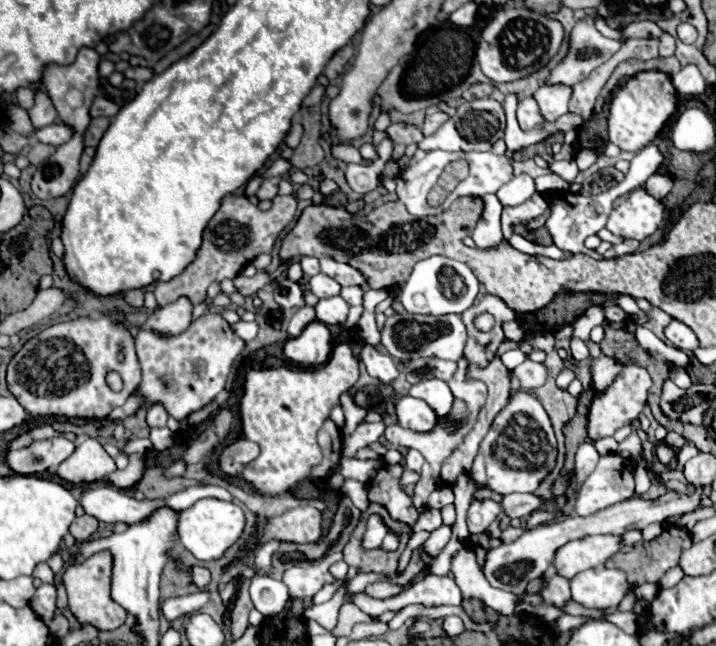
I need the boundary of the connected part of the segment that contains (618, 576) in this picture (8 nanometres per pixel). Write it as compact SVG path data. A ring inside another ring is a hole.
M607 567L588 569L570 579L572 599L590 609L614 609L630 589L624 571Z

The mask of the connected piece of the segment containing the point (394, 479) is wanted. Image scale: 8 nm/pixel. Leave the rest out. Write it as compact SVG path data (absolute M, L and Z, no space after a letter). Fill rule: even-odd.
M384 465L368 483L368 499L384 505L394 521L416 523L418 513L412 507L412 499L400 487L402 471L402 465Z

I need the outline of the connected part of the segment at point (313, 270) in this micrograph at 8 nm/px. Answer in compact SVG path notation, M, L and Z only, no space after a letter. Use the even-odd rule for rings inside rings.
M302 257L300 265L302 265L302 271L304 271L306 277L312 277L312 275L320 273L320 265L318 265L316 257Z

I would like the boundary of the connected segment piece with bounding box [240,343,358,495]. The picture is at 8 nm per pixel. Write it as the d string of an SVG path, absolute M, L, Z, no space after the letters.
M346 343L336 345L330 361L316 369L248 367L244 373L244 395L240 399L242 437L256 441L260 455L244 467L242 477L262 495L286 495L290 487L304 481L310 469L322 459L316 443L318 429L330 417L330 409L338 405L340 393L348 391L356 381L358 359Z

